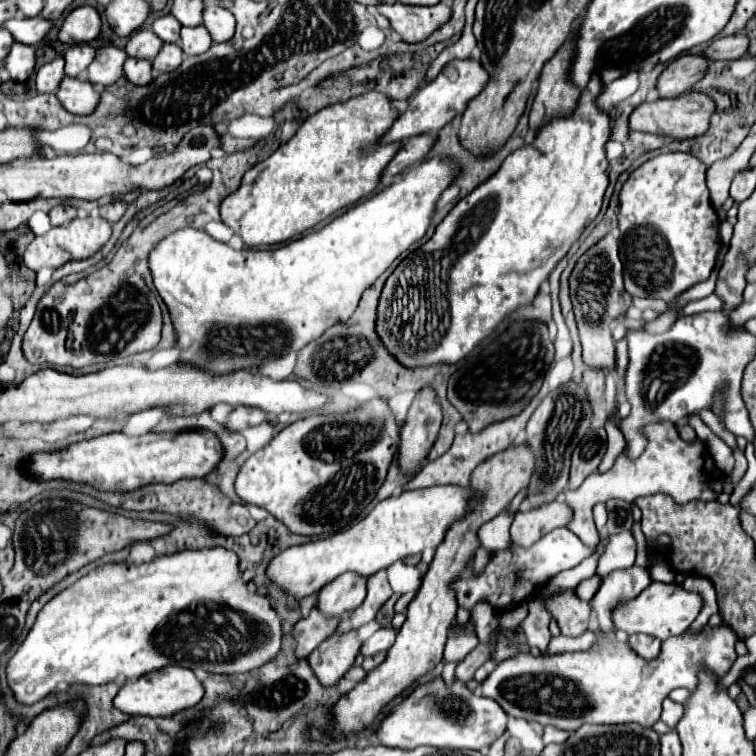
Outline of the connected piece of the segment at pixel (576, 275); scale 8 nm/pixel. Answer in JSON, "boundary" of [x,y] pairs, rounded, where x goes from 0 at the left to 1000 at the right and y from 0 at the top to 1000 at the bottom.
{"boundary":[[[811,310],[798,312],[763,344],[753,368],[753,378],[771,455],[771,479],[782,487],[813,484],[813,452],[808,447],[806,429],[819,421],[819,415],[829,413],[835,405],[835,392],[824,381],[824,349],[819,344],[819,325]]]}

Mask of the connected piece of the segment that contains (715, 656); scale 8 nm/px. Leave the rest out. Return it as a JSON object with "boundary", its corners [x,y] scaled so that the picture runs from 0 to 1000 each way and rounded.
{"boundary":[[[938,828],[930,831],[930,836],[914,841],[901,839],[898,844],[885,844],[877,849],[874,865],[866,873],[851,873],[837,865],[837,860],[829,854],[829,849],[819,849],[813,839],[792,836],[792,849],[776,860],[776,862],[747,862],[734,868],[702,868],[702,865],[687,865],[687,870],[673,870],[671,876],[663,876],[636,905],[636,921],[652,923],[673,947],[694,950],[713,958],[731,958],[742,966],[763,966],[771,958],[824,958],[824,955],[843,955],[848,960],[864,960],[872,952],[874,944],[874,929],[882,923],[882,918],[890,910],[906,907],[911,915],[922,907],[922,889],[925,889],[925,873],[935,876],[938,886],[946,892],[959,894],[972,876],[972,849],[975,841],[959,828],[951,828],[940,833]]]}

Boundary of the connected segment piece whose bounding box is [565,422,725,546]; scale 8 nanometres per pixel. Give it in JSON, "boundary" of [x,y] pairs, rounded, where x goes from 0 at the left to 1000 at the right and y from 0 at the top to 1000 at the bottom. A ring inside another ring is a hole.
{"boundary":[[[885,558],[856,563],[856,579],[856,595],[840,611],[829,611],[829,606],[821,601],[808,622],[798,627],[784,624],[763,648],[747,648],[747,664],[761,675],[761,683],[750,698],[763,706],[774,722],[787,722],[787,717],[792,717],[782,675],[790,664],[803,664],[808,659],[827,659],[829,664],[837,664],[848,656],[877,652],[888,656],[896,667],[903,667],[911,661],[946,661],[954,653],[959,630],[925,582],[917,587],[901,582],[893,561]]]}

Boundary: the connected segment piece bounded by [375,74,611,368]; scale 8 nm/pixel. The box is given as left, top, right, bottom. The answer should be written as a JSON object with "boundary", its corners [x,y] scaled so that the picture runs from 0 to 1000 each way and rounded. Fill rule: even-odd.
{"boundary":[[[782,103],[779,114],[774,122],[769,122],[766,130],[766,146],[761,146],[761,151],[755,151],[755,159],[739,159],[739,161],[729,161],[729,167],[718,167],[718,172],[713,172],[713,180],[708,180],[708,188],[700,193],[692,193],[687,198],[681,198],[679,204],[673,204],[668,209],[668,214],[663,217],[663,222],[644,235],[642,241],[636,241],[623,257],[618,257],[615,262],[610,262],[602,275],[589,286],[589,291],[578,299],[573,315],[560,323],[557,328],[552,328],[549,333],[544,333],[538,341],[533,341],[528,347],[528,352],[520,357],[520,362],[512,368],[504,392],[501,392],[501,402],[499,402],[499,431],[496,439],[501,444],[501,450],[507,452],[507,458],[512,460],[512,466],[536,487],[562,487],[562,484],[575,484],[575,481],[604,481],[607,476],[612,476],[631,455],[636,455],[644,444],[649,444],[655,439],[655,434],[668,423],[668,418],[673,418],[676,413],[681,413],[684,407],[702,402],[705,394],[713,386],[713,378],[718,370],[724,370],[724,365],[729,362],[729,357],[737,352],[737,347],[753,333],[755,320],[761,320],[769,307],[774,304],[776,296],[782,296],[792,278],[795,278],[795,267],[798,267],[798,257],[806,246],[806,230],[803,230],[803,209],[800,209],[800,188],[806,185],[806,175],[808,175],[808,156],[795,151],[787,140],[787,130],[795,122],[795,108],[792,103]]]}

